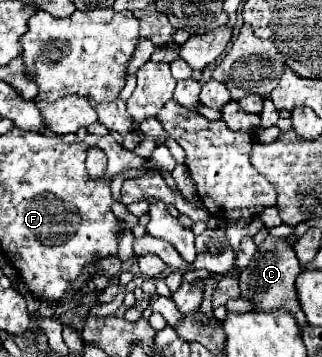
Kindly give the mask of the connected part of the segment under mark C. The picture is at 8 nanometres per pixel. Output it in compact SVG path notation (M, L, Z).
M268 235L260 245L256 255L252 257L250 265L240 273L240 289L242 289L242 297L252 299L256 303L256 311L272 311L272 309L288 309L300 323L300 327L306 327L306 317L302 313L302 307L298 303L296 297L296 289L294 289L294 281L298 277L298 273L302 271L302 265L296 259L294 253L294 245L284 239L284 237L274 237Z

